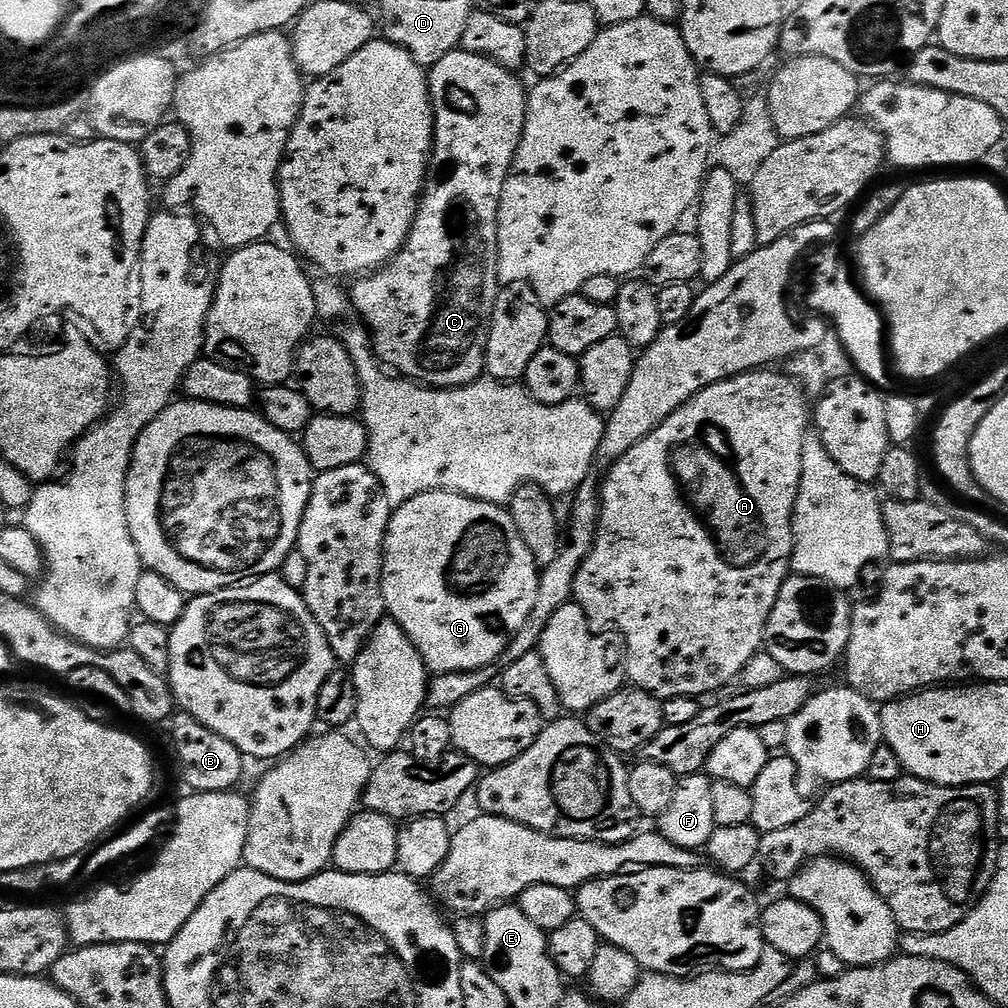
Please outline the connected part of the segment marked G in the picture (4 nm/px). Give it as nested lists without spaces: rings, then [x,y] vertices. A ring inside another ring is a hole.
[[[446,490],[418,494],[414,498],[410,498],[410,502],[395,505],[384,539],[384,577],[380,583],[384,595],[384,607],[390,619],[409,636],[410,642],[424,659],[429,673],[473,672],[479,668],[492,668],[495,660],[499,661],[503,657],[504,651],[510,646],[510,642],[516,637],[518,630],[522,630],[526,618],[530,618],[530,614],[538,602],[540,574],[541,569],[536,563],[534,554],[530,554],[526,542],[522,542],[522,534],[518,534],[518,526],[514,526],[512,513],[507,507],[491,504],[485,500],[475,500],[469,496]]]

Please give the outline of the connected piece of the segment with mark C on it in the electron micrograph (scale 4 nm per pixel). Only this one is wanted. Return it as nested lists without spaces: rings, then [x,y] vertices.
[[[457,50],[446,54],[446,58],[442,58],[442,62],[431,65],[428,72],[428,93],[432,99],[432,113],[436,121],[434,122],[434,138],[432,139],[432,158],[430,161],[431,172],[424,185],[423,193],[420,197],[420,208],[416,212],[416,221],[414,226],[410,230],[410,234],[406,238],[406,242],[402,246],[402,250],[396,255],[393,260],[388,261],[383,268],[376,269],[371,274],[365,274],[355,281],[356,284],[353,288],[350,288],[350,299],[352,306],[357,316],[366,325],[370,337],[372,339],[372,346],[374,349],[374,355],[381,364],[387,366],[389,369],[395,370],[399,375],[407,376],[410,380],[415,380],[416,383],[425,385],[429,388],[461,388],[467,384],[472,384],[475,380],[481,379],[485,375],[486,369],[484,366],[484,351],[486,350],[486,342],[488,341],[488,326],[490,323],[490,317],[492,314],[492,303],[495,301],[498,295],[498,289],[501,287],[502,281],[500,275],[496,273],[496,267],[498,266],[498,206],[500,205],[500,199],[502,198],[502,190],[506,186],[506,178],[510,174],[512,169],[512,163],[514,162],[514,154],[518,150],[520,145],[520,139],[524,133],[524,123],[526,122],[526,110],[528,109],[528,92],[526,91],[526,84],[519,80],[517,73],[510,68],[503,68],[497,60],[492,60],[489,56],[483,56],[482,54],[474,54],[473,52],[466,52],[463,50]]]

